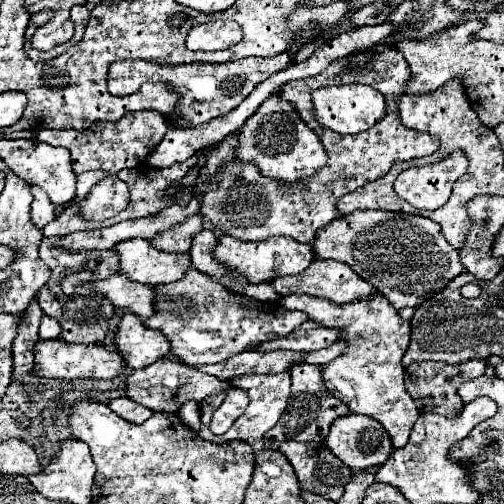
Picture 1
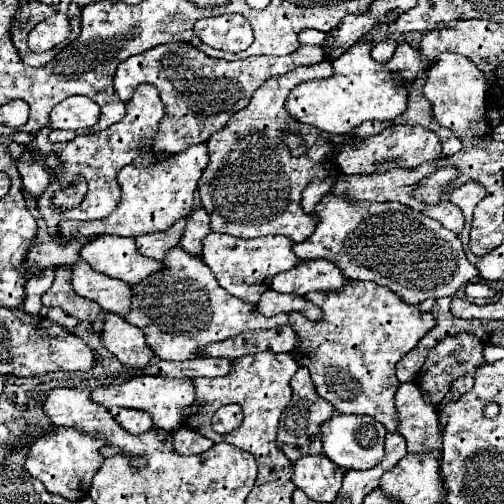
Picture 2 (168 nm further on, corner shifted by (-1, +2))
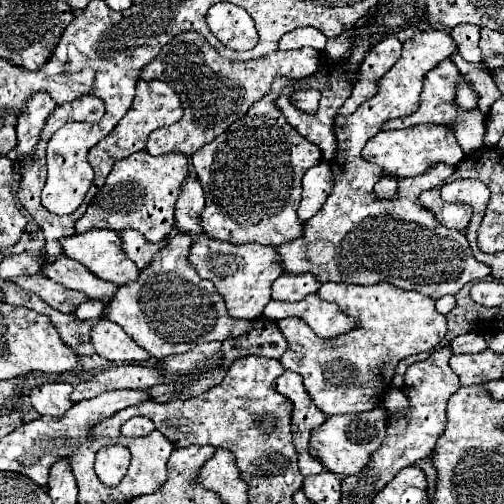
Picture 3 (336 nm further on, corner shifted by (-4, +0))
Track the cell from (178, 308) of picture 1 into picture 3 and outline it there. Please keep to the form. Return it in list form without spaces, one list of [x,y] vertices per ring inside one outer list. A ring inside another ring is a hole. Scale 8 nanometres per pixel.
[[[176,232],[168,238],[168,244],[158,252],[158,256],[154,256],[152,264],[142,270],[142,276],[138,276],[134,284],[120,286],[108,304],[106,318],[120,324],[150,356],[158,360],[188,352],[202,342],[238,338],[250,332],[256,322],[238,320],[228,314],[226,302],[214,284],[200,278],[196,268],[190,264],[190,246],[192,236]]]

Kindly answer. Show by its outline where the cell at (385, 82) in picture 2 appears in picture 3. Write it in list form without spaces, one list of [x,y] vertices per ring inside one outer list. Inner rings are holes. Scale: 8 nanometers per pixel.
[[[446,30],[418,32],[416,38],[404,42],[398,62],[378,80],[376,94],[362,102],[354,114],[336,116],[334,134],[338,140],[338,152],[334,162],[330,162],[334,190],[322,210],[304,224],[304,236],[278,246],[280,260],[288,272],[312,272],[314,276],[320,276],[320,282],[348,282],[362,286],[390,282],[402,290],[416,290],[432,298],[456,294],[464,284],[490,274],[490,268],[472,256],[470,244],[462,232],[444,228],[426,208],[416,204],[420,192],[442,184],[442,180],[454,172],[454,166],[438,164],[422,176],[400,178],[398,196],[394,200],[378,200],[370,192],[370,178],[384,176],[384,170],[366,164],[360,155],[360,148],[380,132],[386,118],[416,112],[426,72],[438,66],[452,52],[456,52],[454,40]],[[342,260],[350,266],[340,266]]]

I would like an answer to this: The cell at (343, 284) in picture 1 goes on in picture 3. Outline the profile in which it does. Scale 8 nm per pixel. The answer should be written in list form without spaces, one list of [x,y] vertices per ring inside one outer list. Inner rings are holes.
[[[304,272],[304,274],[282,274],[274,280],[272,284],[272,298],[276,300],[288,300],[288,302],[294,302],[294,300],[302,300],[306,298],[308,294],[314,294],[318,292],[320,288],[320,280],[318,276],[310,274],[310,272]]]

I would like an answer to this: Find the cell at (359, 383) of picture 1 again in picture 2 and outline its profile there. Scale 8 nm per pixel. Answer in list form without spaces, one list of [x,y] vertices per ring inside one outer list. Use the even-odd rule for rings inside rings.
[[[347,282],[339,292],[311,292],[307,298],[323,310],[323,320],[313,324],[303,314],[289,314],[289,326],[295,330],[299,342],[291,352],[299,366],[305,366],[311,374],[317,394],[327,400],[339,414],[363,414],[377,418],[389,432],[397,430],[397,412],[395,412],[395,392],[399,388],[399,380],[395,376],[395,364],[419,344],[419,340],[435,328],[435,316],[431,312],[419,310],[419,306],[411,306],[403,302],[395,292],[379,286],[375,282]]]

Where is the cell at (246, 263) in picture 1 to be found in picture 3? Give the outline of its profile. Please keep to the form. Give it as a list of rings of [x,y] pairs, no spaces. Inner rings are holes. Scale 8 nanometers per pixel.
[[[198,234],[192,248],[190,248],[190,262],[194,264],[196,272],[212,280],[222,298],[226,300],[228,312],[234,318],[252,320],[260,318],[264,304],[270,300],[272,282],[284,272],[282,264],[278,262],[278,252],[274,246],[262,244],[230,244],[214,240],[206,234]]]

